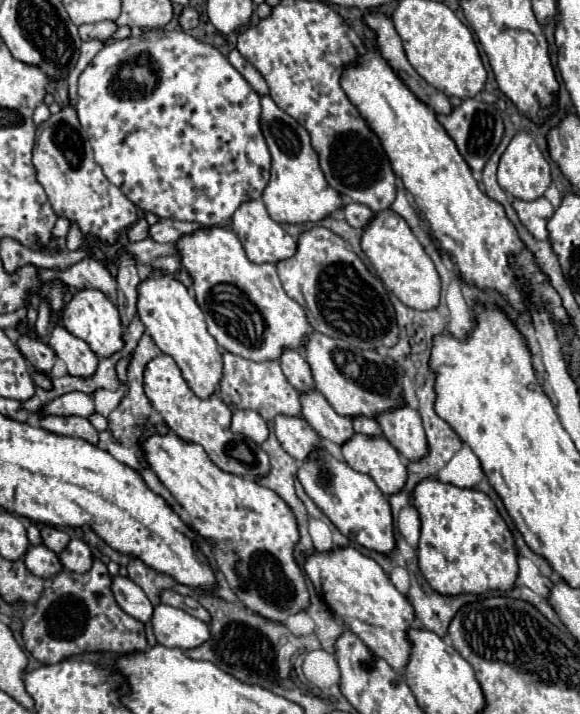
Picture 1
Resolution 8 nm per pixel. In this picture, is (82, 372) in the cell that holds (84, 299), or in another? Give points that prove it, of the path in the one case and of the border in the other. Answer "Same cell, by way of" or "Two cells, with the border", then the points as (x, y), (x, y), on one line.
Two cells, with the border (61, 322), (67, 329), (67, 332), (84, 340), (100, 359)

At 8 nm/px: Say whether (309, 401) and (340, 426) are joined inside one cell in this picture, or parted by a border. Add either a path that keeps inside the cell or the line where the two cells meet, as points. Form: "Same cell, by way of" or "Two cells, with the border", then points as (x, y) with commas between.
Same cell, by way of (332, 416)

